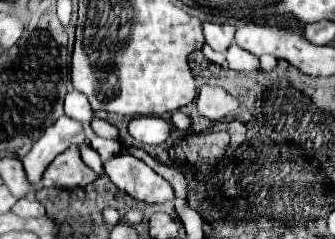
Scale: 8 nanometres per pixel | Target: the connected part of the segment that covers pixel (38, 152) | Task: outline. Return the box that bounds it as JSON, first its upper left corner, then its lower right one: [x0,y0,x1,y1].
[23,115,85,185]

